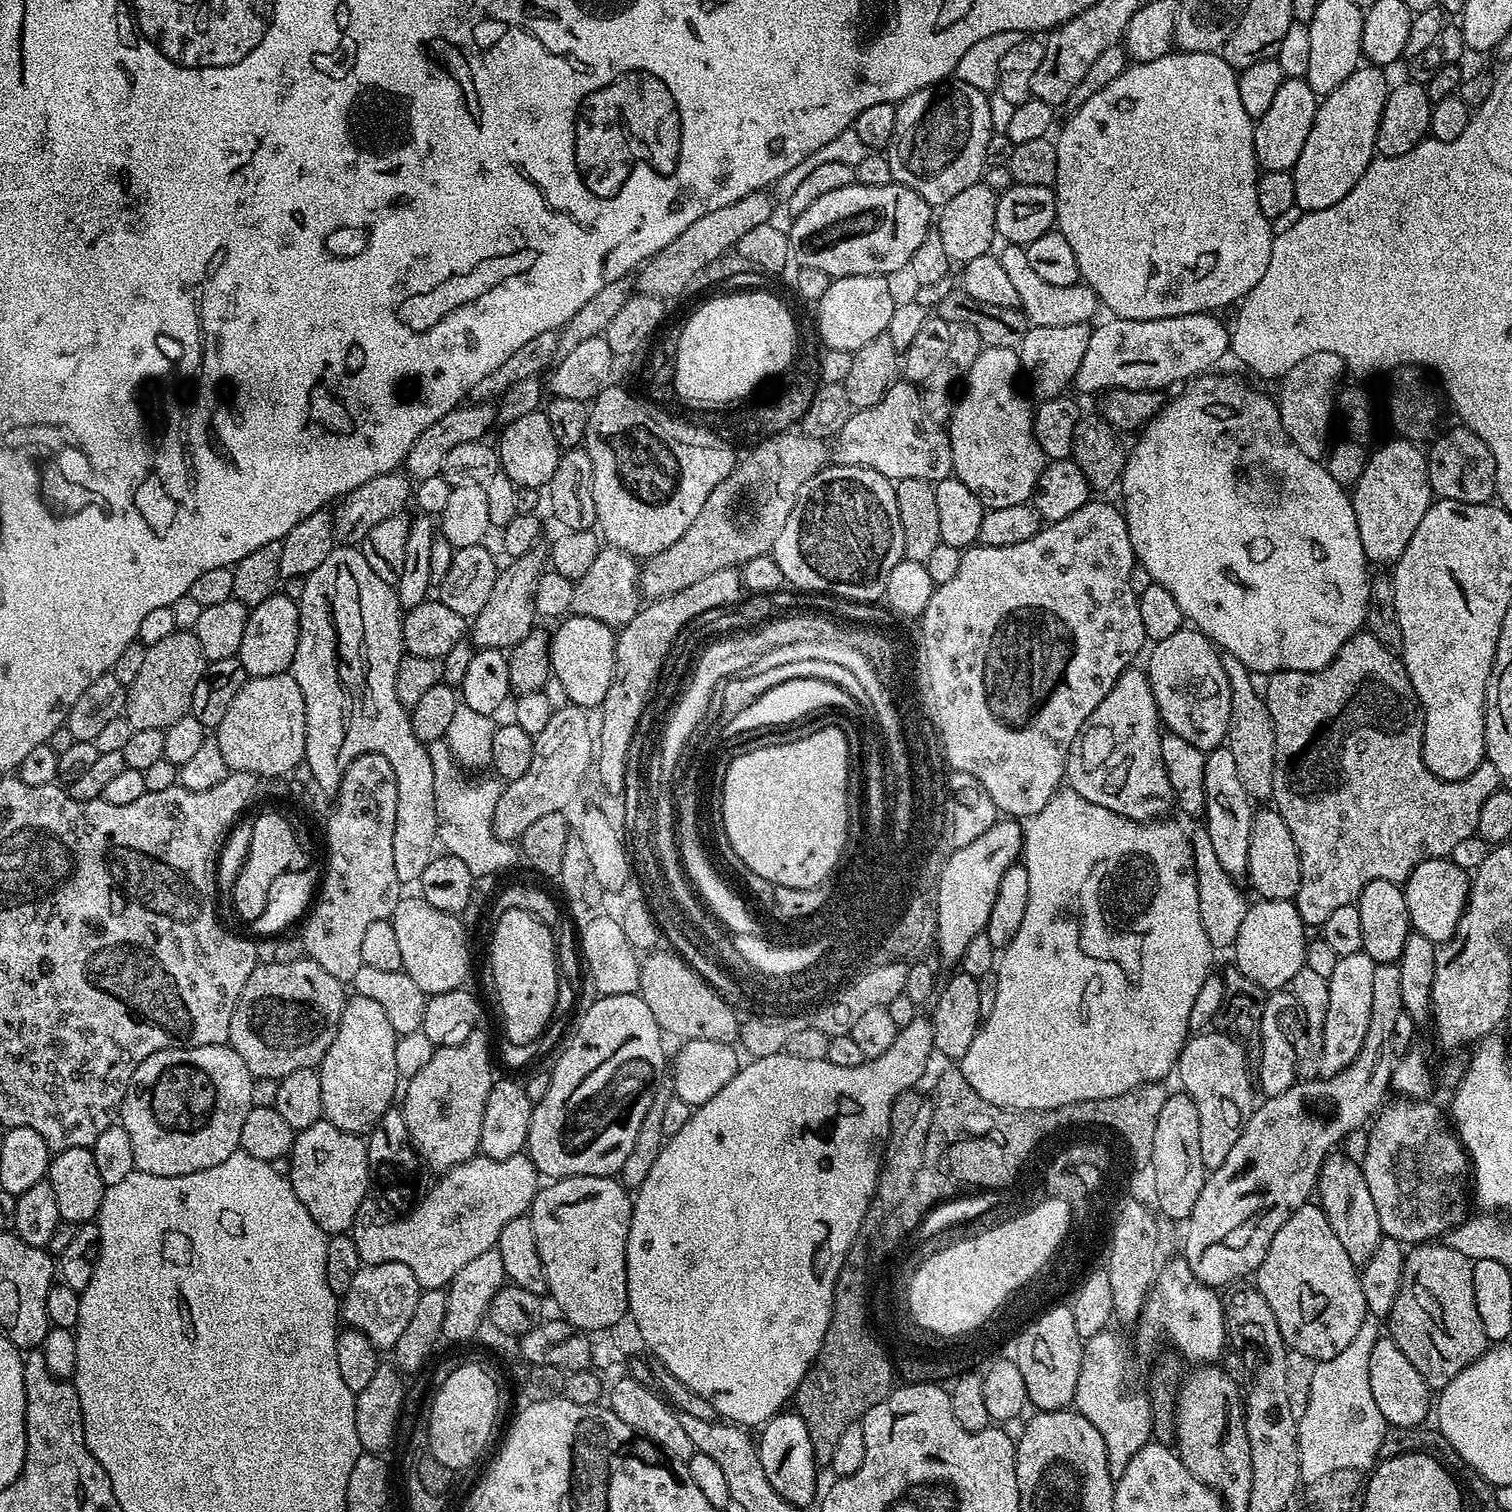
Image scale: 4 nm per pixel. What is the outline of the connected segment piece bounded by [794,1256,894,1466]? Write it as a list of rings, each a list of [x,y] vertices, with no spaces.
[[[860,1256],[852,1259],[852,1264],[844,1268],[844,1274],[838,1275],[834,1286],[832,1299],[832,1317],[830,1326],[826,1326],[826,1338],[822,1338],[822,1346],[818,1350],[812,1369],[802,1378],[796,1387],[794,1397],[794,1411],[806,1422],[806,1434],[810,1434],[810,1446],[814,1450],[817,1465],[828,1466],[832,1463],[834,1446],[838,1446],[838,1438],[846,1431],[846,1426],[863,1421],[867,1414],[878,1402],[882,1402],[891,1394],[894,1387],[894,1364],[884,1353],[884,1348],[872,1337],[868,1329],[868,1315],[870,1309],[864,1304],[864,1272],[860,1272]]]

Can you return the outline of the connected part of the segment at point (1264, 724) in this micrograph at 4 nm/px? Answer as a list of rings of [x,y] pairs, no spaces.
[[[1229,652],[1220,655],[1222,668],[1230,683],[1230,722],[1226,746],[1234,756],[1238,776],[1249,799],[1259,802],[1271,799],[1273,792],[1274,754],[1276,753],[1276,731],[1264,698],[1251,687],[1250,671],[1247,666]]]

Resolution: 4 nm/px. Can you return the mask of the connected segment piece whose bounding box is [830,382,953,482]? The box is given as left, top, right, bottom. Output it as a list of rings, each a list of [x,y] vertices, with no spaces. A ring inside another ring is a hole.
[[[893,382],[877,404],[853,411],[846,426],[842,426],[842,430],[834,438],[830,448],[831,459],[836,464],[878,470],[878,474],[893,482],[902,478],[937,481],[953,475],[951,442],[948,438],[927,440],[914,414],[914,409],[918,410],[920,405],[917,385],[911,382]]]

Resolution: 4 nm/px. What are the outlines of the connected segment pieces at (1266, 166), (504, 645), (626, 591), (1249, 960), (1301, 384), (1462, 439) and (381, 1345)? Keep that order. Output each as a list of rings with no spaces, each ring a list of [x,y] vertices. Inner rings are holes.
[[[1287,79],[1278,86],[1278,95],[1274,97],[1274,103],[1270,110],[1262,114],[1260,120],[1254,124],[1254,154],[1256,163],[1266,172],[1291,172],[1298,162],[1298,154],[1302,154],[1302,146],[1306,146],[1306,138],[1310,134],[1310,126],[1314,126],[1318,97],[1314,89],[1308,85],[1307,79]]]
[[[533,550],[509,559],[508,565],[501,567],[496,574],[494,590],[490,590],[490,599],[486,606],[470,620],[470,640],[477,649],[499,648],[511,650],[522,642],[534,630],[532,624],[538,620],[536,611],[536,587],[540,577],[546,571],[546,556],[543,551]]]
[[[611,546],[601,547],[598,558],[594,558],[594,566],[590,566],[589,572],[573,583],[572,612],[577,616],[598,618],[598,622],[613,630],[624,628],[626,622],[630,622],[630,618],[634,618],[634,614],[642,607],[640,570],[637,557],[629,552]]]
[[[1257,899],[1249,903],[1246,918],[1242,918],[1242,926],[1238,929],[1238,938],[1234,945],[1235,968],[1246,974],[1246,978],[1250,978],[1250,982],[1254,982],[1259,988],[1287,989],[1294,974],[1305,968],[1304,955],[1308,940],[1304,931],[1305,922],[1298,914],[1293,901]]]
[[[1319,352],[1302,358],[1298,366],[1290,366],[1286,375],[1278,380],[1280,396],[1277,395],[1275,401],[1282,430],[1286,430],[1286,434],[1292,439],[1294,446],[1302,450],[1302,454],[1315,460],[1320,460],[1330,447],[1328,431],[1332,428],[1332,408],[1334,412],[1344,372],[1346,373],[1346,365],[1342,358],[1338,358],[1338,354]]]
[[[1455,426],[1448,433],[1437,435],[1427,449],[1428,477],[1433,493],[1441,500],[1486,504],[1496,494],[1496,463],[1482,438],[1469,428]]]
[[[402,1262],[365,1264],[358,1274],[354,1274],[350,1290],[346,1290],[342,1297],[343,1323],[349,1328],[362,1330],[376,1349],[395,1349],[398,1338],[402,1338],[402,1330],[406,1330],[410,1318],[414,1318],[414,1306],[418,1306],[421,1291],[418,1278],[414,1278],[414,1270],[410,1270],[410,1266],[402,1266]]]

